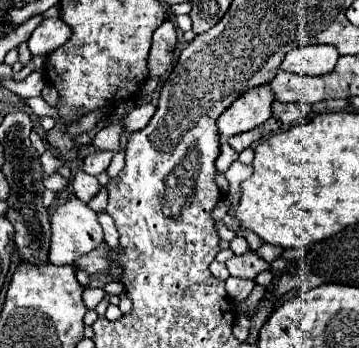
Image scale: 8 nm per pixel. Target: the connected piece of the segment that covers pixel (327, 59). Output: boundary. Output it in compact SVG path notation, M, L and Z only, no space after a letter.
M304 45L292 49L280 69L298 75L324 75L330 73L338 63L338 49L334 45Z

